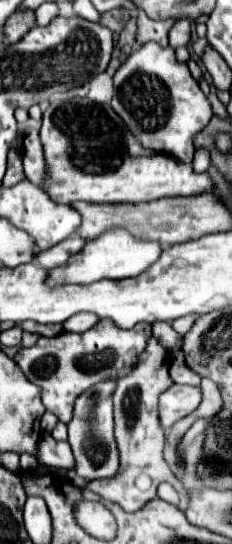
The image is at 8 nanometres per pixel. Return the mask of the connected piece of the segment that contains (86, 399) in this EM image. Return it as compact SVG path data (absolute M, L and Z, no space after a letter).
M103 381L103 383L93 385L91 389L87 389L75 401L73 419L67 425L69 427L69 445L71 445L73 457L75 457L75 473L89 481L113 477L119 469L117 445L113 439L113 403L111 403L113 391L115 391L113 381Z

